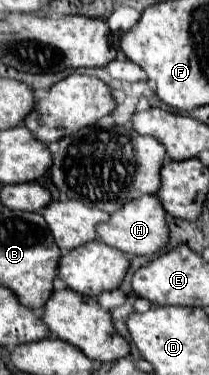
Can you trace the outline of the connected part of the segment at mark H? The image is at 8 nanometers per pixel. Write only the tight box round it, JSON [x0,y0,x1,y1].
[96,195,168,257]

